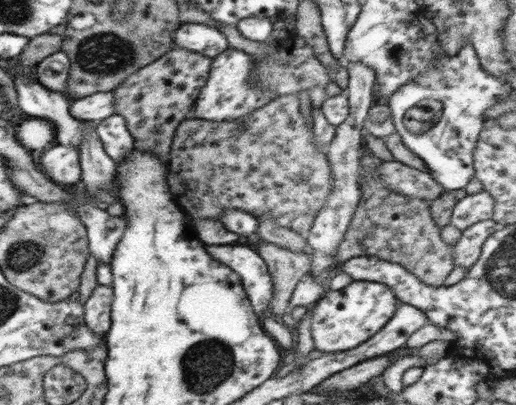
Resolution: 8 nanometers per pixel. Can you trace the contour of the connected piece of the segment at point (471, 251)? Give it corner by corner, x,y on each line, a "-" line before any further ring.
493,218
477,222
463,230
463,236
454,246
454,266
469,269
480,257
485,240
494,234
499,227

